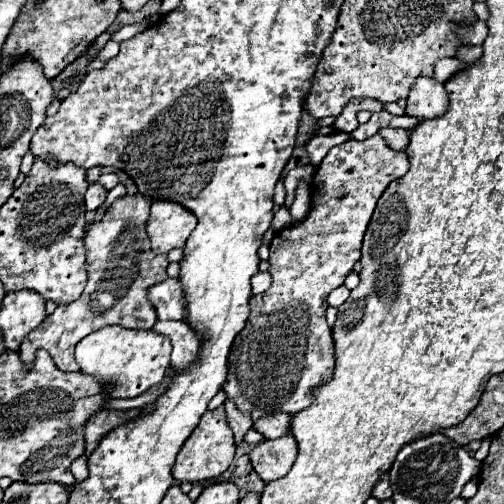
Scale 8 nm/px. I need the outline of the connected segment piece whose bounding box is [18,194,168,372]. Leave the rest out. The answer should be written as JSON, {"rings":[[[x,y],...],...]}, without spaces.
{"rings":[[[126,194],[116,200],[112,208],[102,216],[102,220],[94,222],[86,232],[86,252],[88,252],[88,284],[82,296],[72,302],[58,306],[54,314],[46,316],[42,324],[28,334],[24,346],[20,346],[20,358],[26,364],[26,370],[34,364],[34,356],[38,350],[46,350],[54,364],[64,372],[80,370],[74,360],[74,346],[88,336],[90,332],[118,324],[124,328],[144,328],[150,330],[158,320],[152,302],[148,300],[148,288],[168,278],[168,254],[152,254],[150,240],[146,234],[146,222],[150,216],[152,200],[142,194]]]}

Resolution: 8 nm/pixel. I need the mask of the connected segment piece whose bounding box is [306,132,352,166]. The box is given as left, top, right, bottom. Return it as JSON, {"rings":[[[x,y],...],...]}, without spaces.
{"rings":[[[334,132],[334,134],[328,134],[328,136],[322,136],[318,134],[316,138],[312,138],[308,144],[306,144],[306,150],[310,154],[310,164],[320,164],[320,160],[326,156],[326,152],[336,146],[336,144],[344,144],[352,140],[350,134],[344,134],[344,132]]]}

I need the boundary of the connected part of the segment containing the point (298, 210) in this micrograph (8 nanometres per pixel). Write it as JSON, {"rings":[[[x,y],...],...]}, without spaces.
{"rings":[[[302,184],[296,190],[296,198],[294,204],[290,206],[290,214],[292,214],[292,222],[302,222],[310,212],[310,186]]]}

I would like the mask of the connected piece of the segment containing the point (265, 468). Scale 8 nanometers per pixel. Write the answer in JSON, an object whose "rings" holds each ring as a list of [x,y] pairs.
{"rings":[[[292,434],[276,440],[264,440],[254,446],[250,460],[258,476],[268,484],[276,478],[286,476],[296,458],[296,440]]]}

